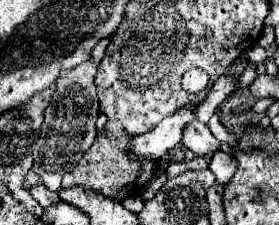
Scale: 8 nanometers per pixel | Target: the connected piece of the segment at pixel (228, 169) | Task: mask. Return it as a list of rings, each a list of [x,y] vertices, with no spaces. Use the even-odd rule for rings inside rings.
[[[215,151],[213,159],[209,163],[209,169],[217,177],[219,185],[229,185],[231,179],[233,179],[233,175],[235,175],[235,171],[237,171],[237,159],[231,157],[225,151]]]

